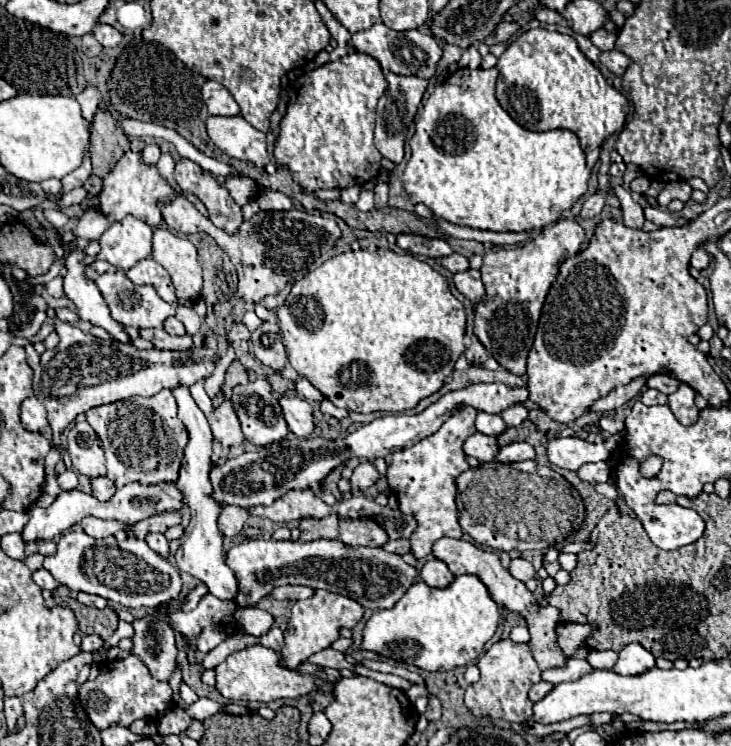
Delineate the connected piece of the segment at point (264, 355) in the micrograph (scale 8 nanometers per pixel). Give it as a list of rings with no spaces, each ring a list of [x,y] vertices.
[[[264,322],[260,328],[256,328],[252,332],[250,340],[252,340],[252,352],[262,364],[270,366],[276,372],[280,372],[284,368],[286,350],[284,350],[284,344],[280,338],[278,324]]]

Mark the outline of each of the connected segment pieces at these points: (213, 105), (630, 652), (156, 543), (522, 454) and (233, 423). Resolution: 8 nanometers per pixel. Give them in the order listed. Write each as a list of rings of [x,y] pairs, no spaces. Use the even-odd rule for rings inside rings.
[[[206,80],[206,84],[202,86],[202,98],[208,106],[210,116],[238,116],[240,114],[240,106],[232,98],[232,94],[214,80]]]
[[[628,644],[620,652],[620,658],[612,670],[622,676],[636,676],[636,674],[644,674],[646,670],[652,670],[654,666],[656,660],[646,648],[642,648],[640,644]]]
[[[148,534],[148,538],[146,538],[146,542],[148,542],[148,546],[156,552],[156,554],[160,554],[162,558],[168,558],[170,556],[170,550],[168,550],[168,540],[164,538],[164,534]]]
[[[514,442],[496,454],[498,462],[522,462],[522,460],[532,460],[534,458],[534,448],[528,442]]]
[[[224,400],[208,418],[214,438],[224,446],[240,446],[244,442],[244,434],[240,428],[240,422],[236,418],[236,412],[232,410],[232,404]]]

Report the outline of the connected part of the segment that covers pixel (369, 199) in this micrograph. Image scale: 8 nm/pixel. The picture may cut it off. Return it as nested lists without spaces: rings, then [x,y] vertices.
[[[366,184],[366,190],[362,190],[360,200],[356,202],[356,208],[362,212],[371,211],[372,208],[374,208],[374,196],[372,196],[372,190],[370,190],[370,188],[372,188],[372,186]]]

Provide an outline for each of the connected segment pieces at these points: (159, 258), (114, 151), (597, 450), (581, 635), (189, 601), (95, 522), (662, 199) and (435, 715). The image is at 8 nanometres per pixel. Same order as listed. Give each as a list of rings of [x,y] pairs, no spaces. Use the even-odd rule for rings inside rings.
[[[154,230],[152,258],[166,268],[172,278],[176,298],[194,304],[202,292],[202,268],[190,240],[170,230]]]
[[[98,110],[92,122],[90,138],[90,160],[92,172],[104,178],[112,166],[130,149],[130,142],[123,131],[118,131],[114,114]]]
[[[578,436],[554,438],[548,444],[548,458],[558,468],[578,470],[586,462],[604,460],[604,450],[600,444],[590,444]]]
[[[562,622],[562,624],[558,624],[556,632],[558,632],[558,644],[560,644],[560,648],[570,658],[572,652],[578,646],[584,646],[584,638],[588,638],[588,634],[592,634],[592,626]]]
[[[200,584],[196,588],[194,588],[190,593],[186,596],[185,602],[181,608],[183,612],[188,612],[194,609],[198,602],[209,593],[208,588],[205,584]]]
[[[88,516],[80,522],[82,530],[92,536],[92,538],[106,538],[110,534],[116,534],[119,530],[127,532],[128,526],[122,524],[122,522],[112,522],[112,520],[102,520],[102,518],[94,518],[94,516]]]
[[[672,182],[672,184],[666,184],[664,190],[658,194],[658,202],[660,206],[666,206],[674,198],[688,202],[690,196],[692,196],[692,186],[688,182]]]
[[[432,696],[432,698],[430,698],[430,704],[428,704],[426,712],[424,712],[424,716],[426,716],[430,722],[436,722],[436,720],[440,720],[440,714],[442,714],[440,700],[438,700],[436,696]]]

